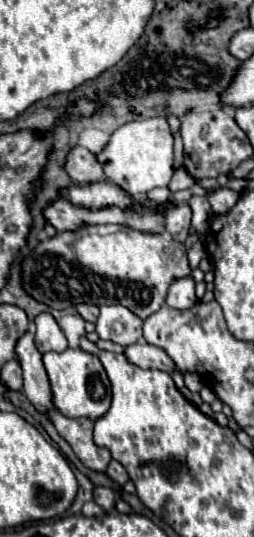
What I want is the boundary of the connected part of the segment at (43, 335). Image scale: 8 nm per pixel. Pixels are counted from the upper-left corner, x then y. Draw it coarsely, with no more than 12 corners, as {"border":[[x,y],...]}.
{"border":[[52,314],[36,316],[36,346],[44,352],[68,348]]}

